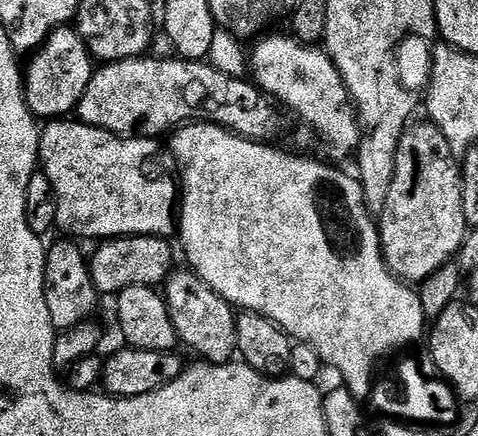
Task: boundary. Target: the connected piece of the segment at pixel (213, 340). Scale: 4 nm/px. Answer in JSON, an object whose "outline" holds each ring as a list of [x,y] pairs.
{"outline":[[[191,271],[173,272],[162,289],[168,303],[170,319],[181,346],[193,349],[197,358],[213,365],[229,364],[237,356],[236,319],[237,310],[222,299],[201,277]]]}

